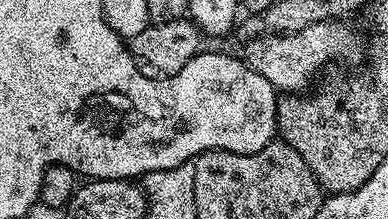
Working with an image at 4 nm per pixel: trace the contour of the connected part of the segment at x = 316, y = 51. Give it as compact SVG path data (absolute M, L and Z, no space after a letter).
M344 19L324 20L298 32L254 36L243 51L243 59L253 71L263 74L281 94L301 94L310 87L313 75L324 64L345 56L353 48L353 28Z

